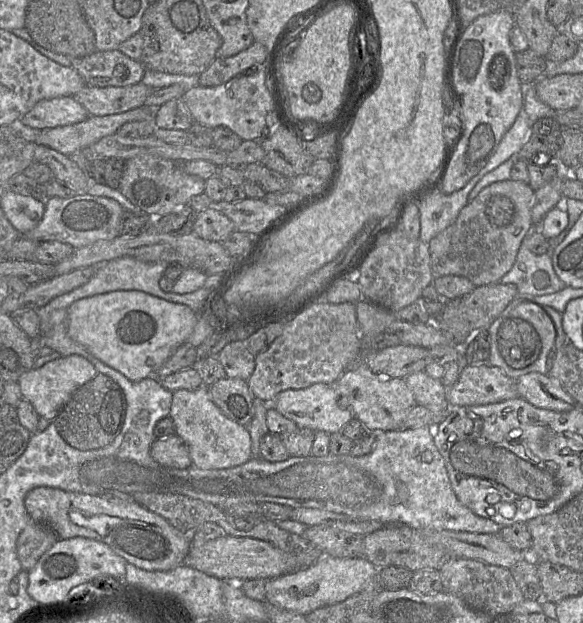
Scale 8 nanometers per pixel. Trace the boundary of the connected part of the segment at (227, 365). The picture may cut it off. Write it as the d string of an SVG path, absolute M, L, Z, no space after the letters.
M232 341L226 344L217 355L226 377L247 381L255 369L256 356L250 351L246 341Z

